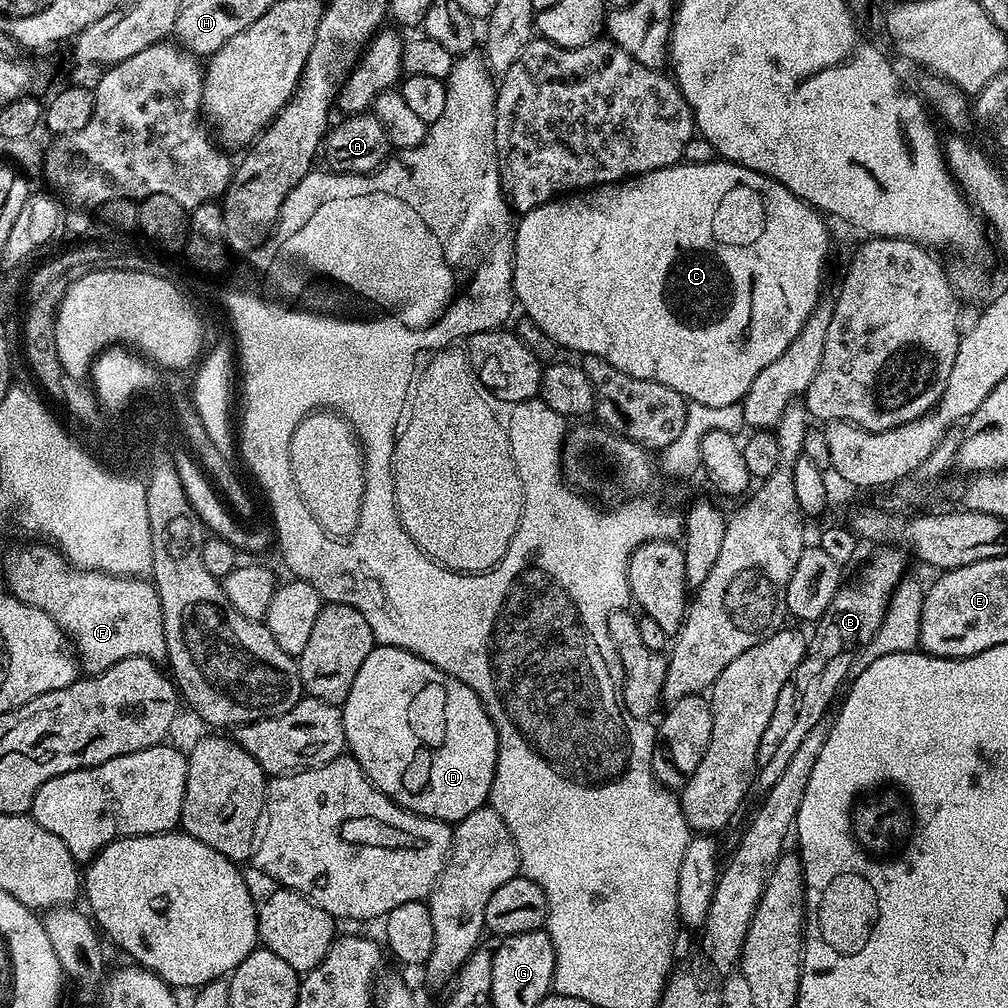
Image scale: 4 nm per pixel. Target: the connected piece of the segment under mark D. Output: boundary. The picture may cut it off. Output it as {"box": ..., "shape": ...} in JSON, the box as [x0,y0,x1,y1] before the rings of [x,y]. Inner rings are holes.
{"box":[342,646,500,822],"shape":[[[376,646],[366,658],[366,662],[362,662],[358,674],[354,674],[354,686],[350,686],[348,697],[345,698],[342,705],[342,711],[344,713],[344,743],[347,751],[358,762],[358,766],[362,766],[362,770],[368,775],[374,787],[382,794],[389,796],[400,808],[426,818],[458,822],[462,818],[466,818],[466,814],[474,814],[474,810],[488,804],[490,786],[494,782],[496,763],[498,762],[498,746],[500,745],[498,734],[490,714],[484,708],[484,703],[478,698],[478,694],[474,694],[474,690],[470,690],[470,686],[458,682],[458,678],[438,670],[430,662],[415,656],[413,652],[407,652],[401,648]]]}

